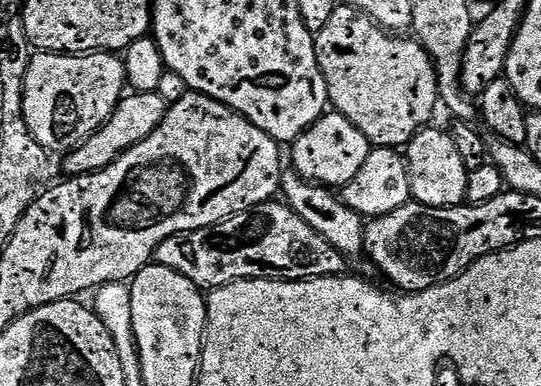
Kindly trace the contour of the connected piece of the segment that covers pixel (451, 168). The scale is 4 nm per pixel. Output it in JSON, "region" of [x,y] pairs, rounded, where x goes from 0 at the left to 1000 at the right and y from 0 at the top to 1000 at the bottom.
{"region":[[[797,334],[776,337],[749,381],[752,446],[760,456],[760,510],[765,521],[800,539],[858,531],[863,523],[867,469],[863,420],[854,409],[835,350],[824,334]]]}

